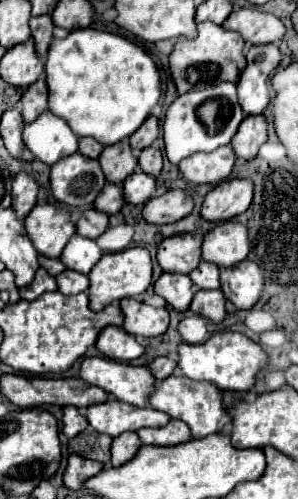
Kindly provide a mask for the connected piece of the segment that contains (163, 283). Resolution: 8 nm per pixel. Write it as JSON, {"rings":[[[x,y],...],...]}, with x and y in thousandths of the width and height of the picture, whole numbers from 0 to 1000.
{"rings":[[[547,547],[527,567],[513,571],[513,583],[540,591],[581,619],[628,623],[648,599],[641,583],[641,559],[634,551],[594,551],[594,547]]]}

